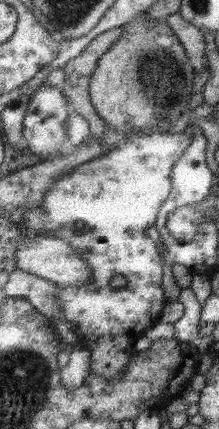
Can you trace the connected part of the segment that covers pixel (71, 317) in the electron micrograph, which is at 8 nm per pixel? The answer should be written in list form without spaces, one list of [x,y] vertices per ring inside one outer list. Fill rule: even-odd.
[[[181,128],[170,133],[155,131],[151,134],[131,134],[108,153],[77,165],[61,178],[57,178],[39,204],[39,208],[45,211],[49,221],[49,227],[45,227],[45,235],[61,239],[69,247],[73,247],[75,253],[85,261],[85,267],[91,271],[85,285],[59,288],[56,291],[56,303],[61,307],[63,319],[77,335],[75,347],[90,351],[90,373],[107,381],[115,375],[122,376],[121,369],[127,365],[129,359],[129,355],[107,355],[107,353],[125,351],[127,347],[131,347],[137,337],[145,335],[147,327],[156,323],[160,309],[164,307],[159,255],[155,243],[149,241],[143,231],[153,225],[163,199],[172,191],[172,166],[180,160],[180,156],[188,148],[189,140],[191,140],[189,133],[182,133]],[[81,217],[91,217],[89,229],[73,227]],[[116,275],[125,278],[127,282],[125,287],[121,289],[112,287],[112,277]]]

